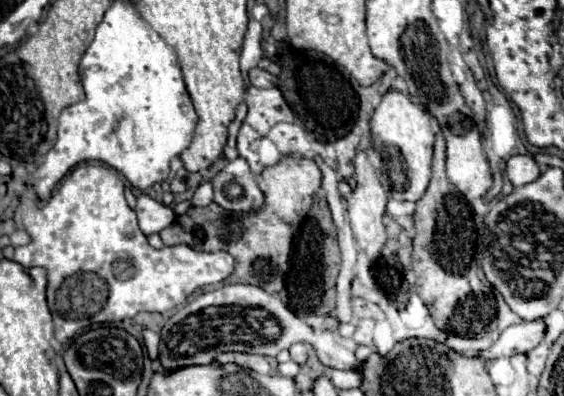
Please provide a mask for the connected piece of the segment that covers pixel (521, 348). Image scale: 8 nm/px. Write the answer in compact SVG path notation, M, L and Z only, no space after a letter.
M525 321L519 325L507 327L497 343L493 343L487 351L477 353L481 359L497 359L497 357L511 357L517 353L527 353L537 347L545 337L543 321Z

